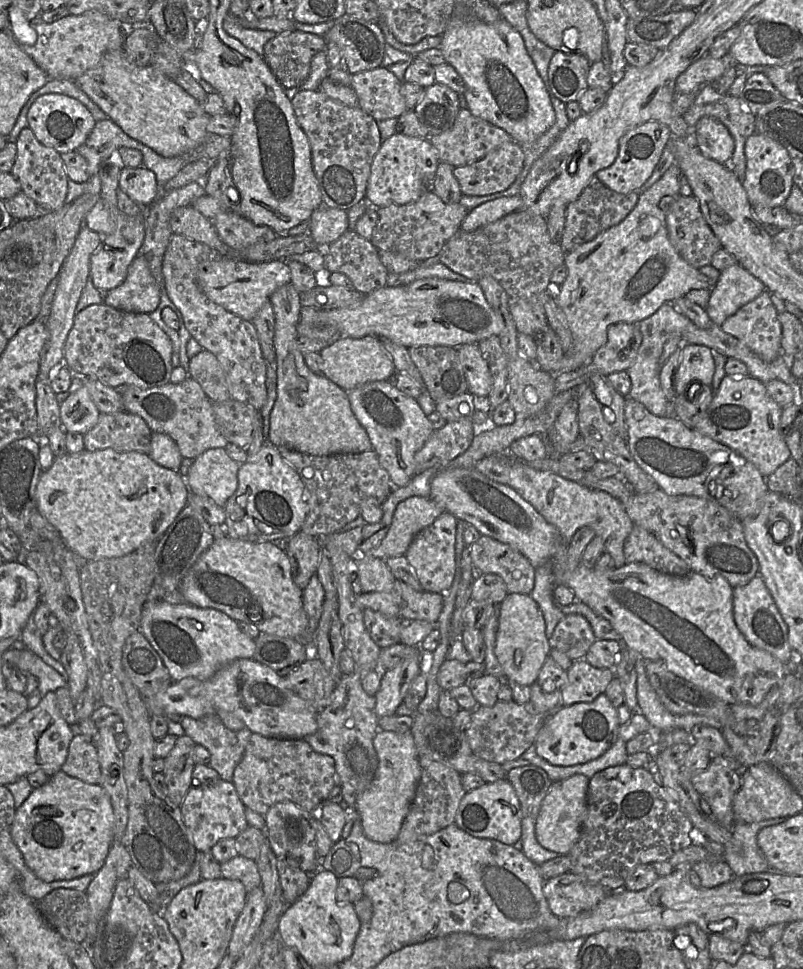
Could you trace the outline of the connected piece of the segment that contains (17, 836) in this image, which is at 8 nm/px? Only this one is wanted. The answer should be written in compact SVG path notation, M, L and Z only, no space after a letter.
M59 771L46 784L34 789L16 809L10 833L26 865L41 880L52 882L97 873L103 867L114 843L114 823L110 796L101 785L88 784Z

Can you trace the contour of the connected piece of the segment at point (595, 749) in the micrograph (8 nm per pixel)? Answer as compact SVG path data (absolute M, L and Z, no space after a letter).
M603 693L592 702L561 706L549 714L534 745L538 756L555 766L574 766L594 760L619 738L617 709Z

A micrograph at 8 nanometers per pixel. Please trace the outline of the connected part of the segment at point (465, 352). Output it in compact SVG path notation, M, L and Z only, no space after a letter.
M478 344L460 345L457 352L468 383L468 391L472 395L487 398L492 389L493 379L488 362Z

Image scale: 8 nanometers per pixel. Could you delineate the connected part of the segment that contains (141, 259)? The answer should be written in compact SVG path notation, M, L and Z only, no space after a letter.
M136 256L124 282L103 294L103 303L131 313L151 313L160 302L160 288L144 256Z

